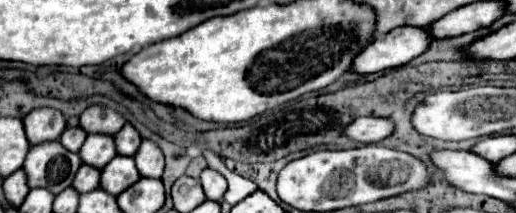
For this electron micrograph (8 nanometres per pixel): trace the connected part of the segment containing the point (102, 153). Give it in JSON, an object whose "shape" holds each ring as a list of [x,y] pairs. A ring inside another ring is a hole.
{"shape":[[[88,135],[78,155],[80,155],[80,159],[82,159],[84,165],[102,171],[116,157],[116,153],[114,153],[114,141],[112,141],[112,137]]]}

